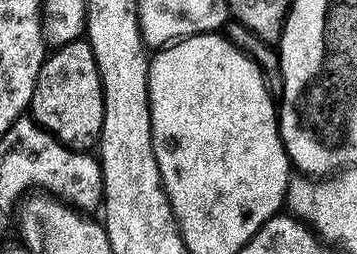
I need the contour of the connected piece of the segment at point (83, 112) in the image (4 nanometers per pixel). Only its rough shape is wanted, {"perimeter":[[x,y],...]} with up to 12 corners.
{"perimeter":[[85,38],[47,54],[28,111],[73,151],[104,125]]}

